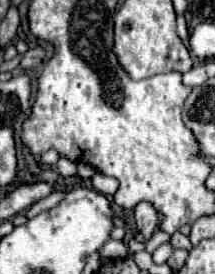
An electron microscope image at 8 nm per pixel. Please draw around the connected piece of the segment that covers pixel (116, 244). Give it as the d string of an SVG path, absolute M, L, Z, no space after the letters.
M108 241L102 251L102 255L110 255L110 257L124 257L126 255L126 245L122 241Z

